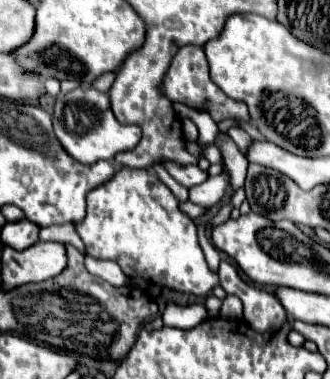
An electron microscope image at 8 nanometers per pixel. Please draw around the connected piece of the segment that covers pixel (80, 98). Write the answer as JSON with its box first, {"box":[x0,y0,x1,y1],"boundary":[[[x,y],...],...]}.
{"box":[53,87,141,163],"boundary":[[[77,87],[67,95],[59,95],[53,113],[53,129],[65,151],[81,163],[113,161],[117,153],[135,149],[141,139],[141,129],[137,125],[123,125],[115,119],[109,103],[109,93],[97,91],[93,87]]]}

